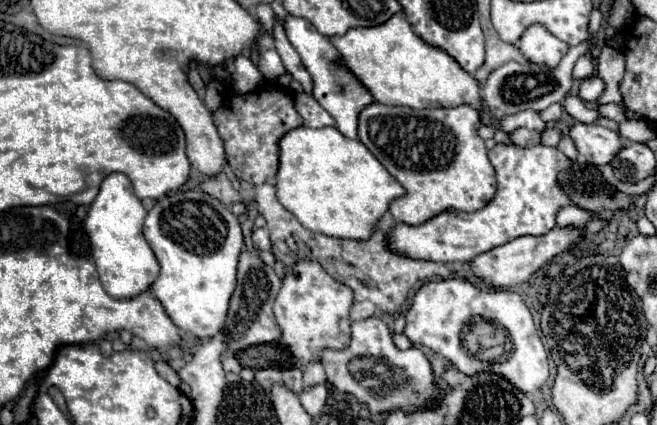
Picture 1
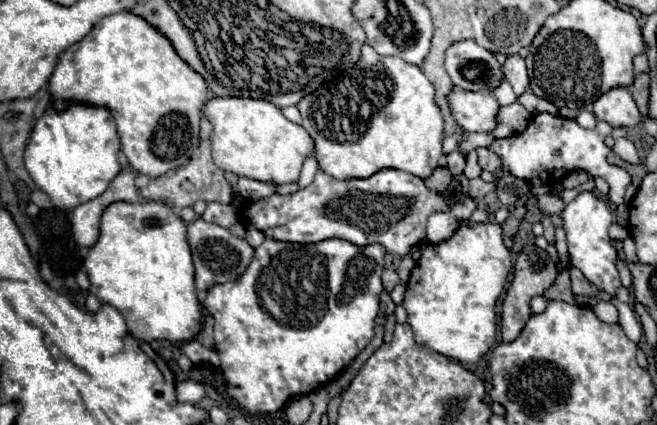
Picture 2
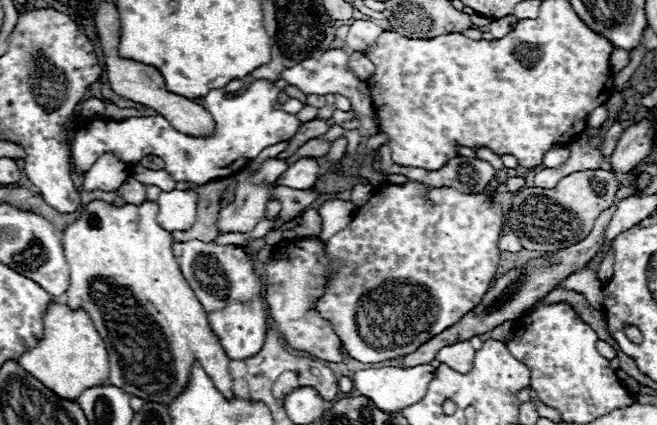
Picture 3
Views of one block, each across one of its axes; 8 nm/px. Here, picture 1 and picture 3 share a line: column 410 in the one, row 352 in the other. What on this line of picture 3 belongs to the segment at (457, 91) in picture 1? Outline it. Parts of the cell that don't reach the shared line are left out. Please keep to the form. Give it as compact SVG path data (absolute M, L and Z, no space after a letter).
M54 302L44 316L44 338L26 352L18 364L52 392L60 394L60 398L68 398L72 402L88 386L104 386L108 380L108 350L92 326L92 320L84 310L72 312L66 304L58 302Z

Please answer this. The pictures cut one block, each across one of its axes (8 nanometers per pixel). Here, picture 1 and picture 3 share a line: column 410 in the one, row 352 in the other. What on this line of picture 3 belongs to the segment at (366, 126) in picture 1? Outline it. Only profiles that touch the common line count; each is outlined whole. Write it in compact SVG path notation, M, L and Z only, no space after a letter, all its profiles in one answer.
M90 202L80 212L80 220L70 224L62 234L64 258L70 268L70 286L66 292L66 304L72 310L82 308L88 312L98 334L102 336L108 356L110 356L110 376L112 386L138 396L146 402L156 402L170 406L188 386L194 362L206 370L214 386L230 400L234 398L234 380L228 372L230 358L222 350L218 338L208 326L208 314L194 296L192 288L186 284L184 276L172 254L174 238L168 230L160 228L156 222L158 204L144 202L142 206L126 204L122 208L108 206L106 202Z

